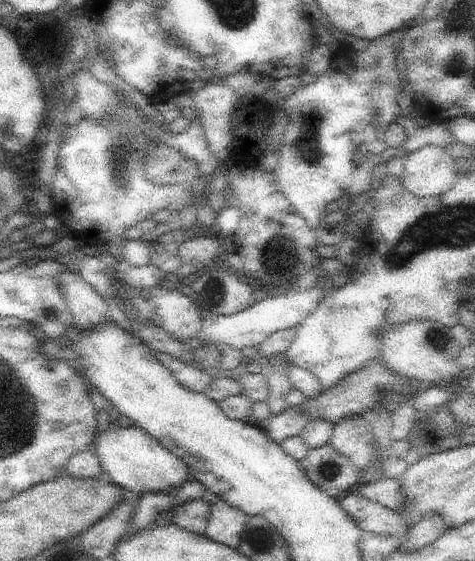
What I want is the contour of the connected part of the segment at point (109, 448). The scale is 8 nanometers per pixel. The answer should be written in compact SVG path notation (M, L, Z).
M112 420L105 431L97 431L94 453L101 459L104 474L108 474L115 485L119 485L124 491L141 493L142 497L147 493L161 493L173 487L183 487L185 483L192 481L187 463L161 446L136 424L121 427L117 420Z

